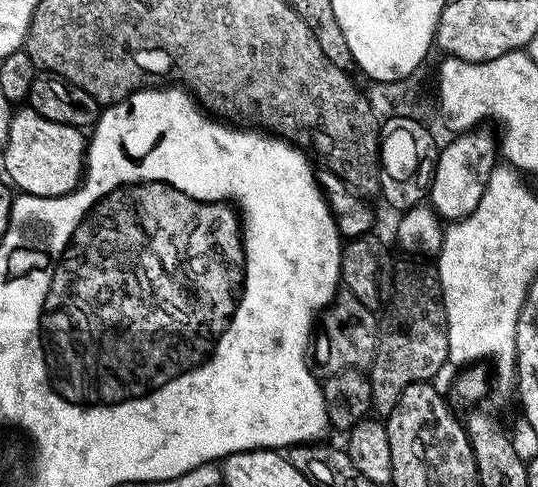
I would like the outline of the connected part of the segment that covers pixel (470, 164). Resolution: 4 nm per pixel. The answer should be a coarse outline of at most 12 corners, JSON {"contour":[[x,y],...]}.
{"contour":[[451,137],[432,175],[430,207],[444,222],[482,202],[498,140]]}

